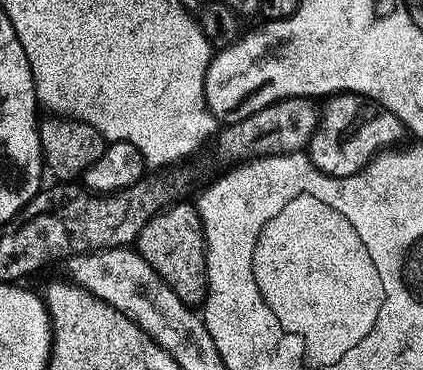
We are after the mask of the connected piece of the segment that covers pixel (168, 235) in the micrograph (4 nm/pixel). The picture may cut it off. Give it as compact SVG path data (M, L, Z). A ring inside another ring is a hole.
M173 202L171 206L154 216L142 229L142 233L136 238L134 247L140 252L140 256L147 261L150 269L158 273L158 277L190 308L196 309L203 304L208 296L208 248L204 242L204 223L200 220L199 210L188 203Z

